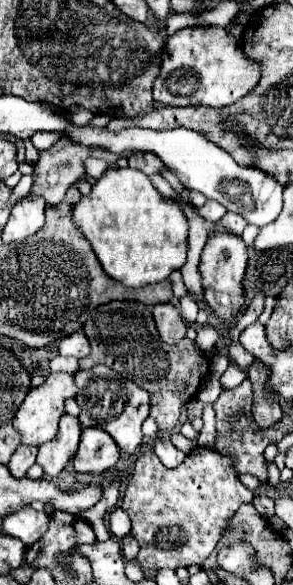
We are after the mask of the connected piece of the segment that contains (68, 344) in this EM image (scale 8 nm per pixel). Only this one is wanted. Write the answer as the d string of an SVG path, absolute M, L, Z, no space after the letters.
M75 332L75 334L67 336L59 344L59 354L75 356L75 358L85 358L89 354L89 340L81 332Z

